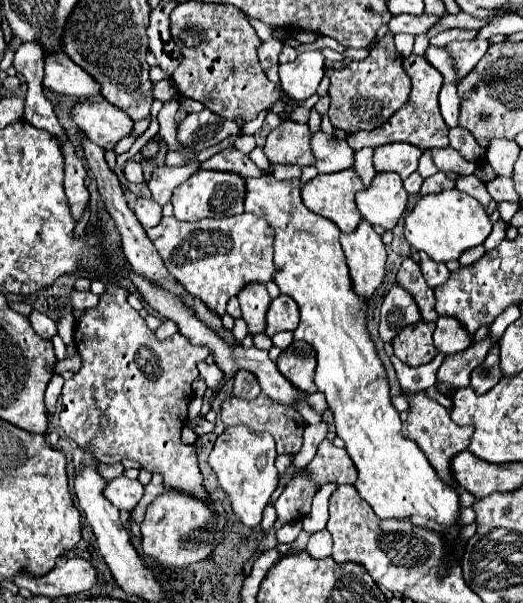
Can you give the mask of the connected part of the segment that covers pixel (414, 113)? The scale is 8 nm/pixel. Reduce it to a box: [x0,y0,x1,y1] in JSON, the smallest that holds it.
[347,55,447,149]

